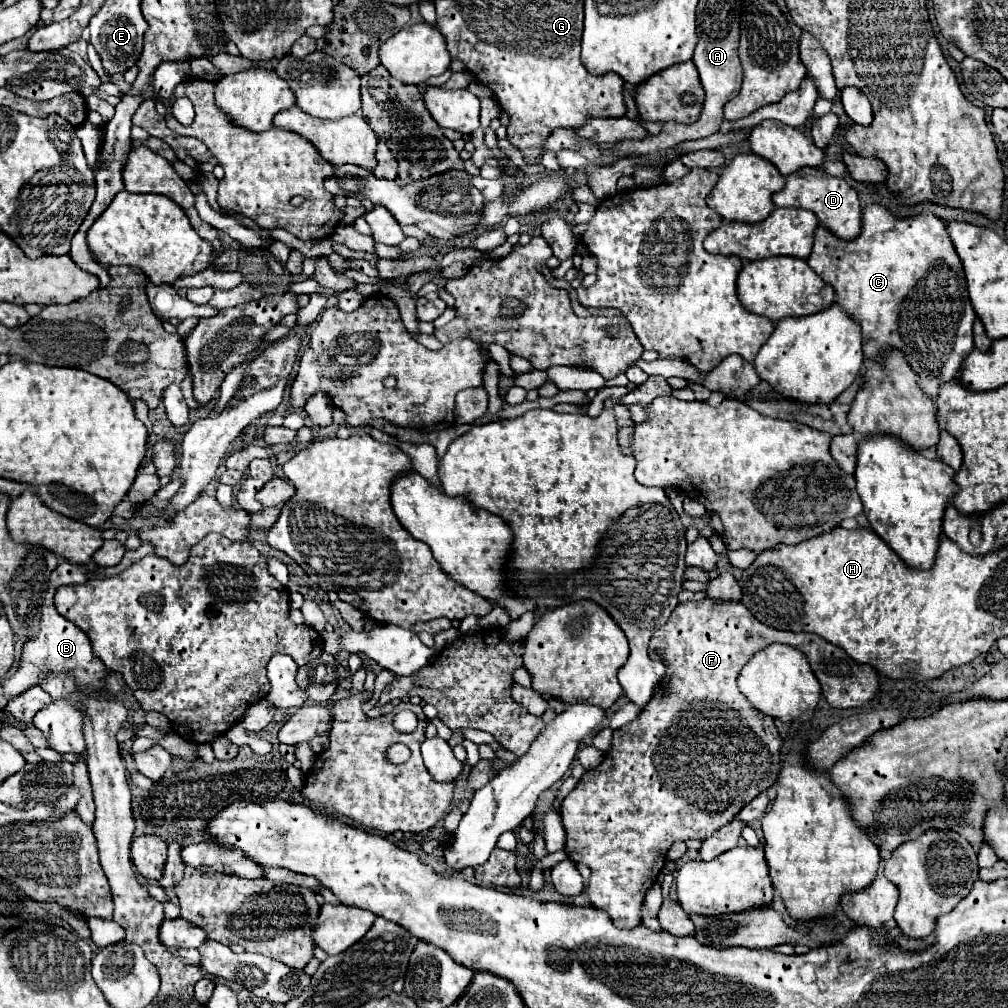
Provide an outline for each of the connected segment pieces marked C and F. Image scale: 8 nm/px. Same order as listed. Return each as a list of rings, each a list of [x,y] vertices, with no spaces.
[[[872,202],[862,210],[862,232],[854,240],[842,240],[828,228],[818,226],[808,264],[834,288],[836,302],[860,324],[864,354],[880,360],[878,352],[882,352],[882,348],[902,348],[910,366],[918,372],[920,384],[928,396],[938,396],[938,384],[952,380],[964,358],[972,352],[972,324],[976,320],[976,312],[968,300],[964,268],[944,222],[932,212],[900,218],[892,214],[890,208]]]
[[[694,600],[694,602],[684,602],[684,604],[678,604],[676,610],[672,612],[670,620],[658,628],[654,634],[652,634],[652,640],[650,640],[650,650],[658,650],[658,648],[664,648],[664,656],[662,656],[662,662],[666,664],[666,676],[664,680],[658,684],[658,688],[654,690],[654,696],[650,700],[650,704],[646,704],[646,708],[640,712],[640,716],[636,720],[632,720],[630,724],[622,726],[620,730],[614,730],[614,740],[612,740],[612,748],[610,752],[606,752],[602,764],[598,768],[592,768],[588,770],[578,786],[562,800],[562,808],[560,808],[560,818],[562,818],[562,824],[564,824],[564,830],[566,830],[566,854],[570,860],[574,860],[576,864],[586,864],[590,870],[592,870],[592,876],[590,876],[590,886],[584,888],[590,904],[598,910],[604,910],[610,920],[614,922],[614,926],[618,928],[636,928],[642,924],[642,902],[644,902],[644,896],[646,892],[650,890],[650,886],[656,882],[656,876],[658,872],[664,868],[664,862],[666,862],[666,854],[670,850],[670,846],[674,842],[686,842],[690,838],[698,838],[698,840],[706,840],[714,830],[718,830],[722,824],[728,824],[754,796],[758,796],[758,792],[770,788],[776,778],[778,778],[778,772],[780,772],[780,750],[782,750],[782,738],[774,726],[774,720],[766,714],[762,714],[760,710],[756,710],[750,702],[746,702],[746,696],[738,690],[736,686],[736,678],[738,678],[738,672],[742,670],[742,664],[746,664],[746,660],[750,660],[750,656],[754,652],[758,652],[758,648],[764,648],[766,644],[772,644],[772,642],[784,642],[784,644],[790,644],[798,650],[802,650],[806,656],[808,656],[808,662],[812,666],[812,672],[814,676],[818,678],[820,686],[822,686],[822,696],[828,700],[830,706],[834,708],[862,708],[862,706],[868,706],[880,692],[880,674],[870,668],[868,664],[858,664],[854,662],[842,648],[826,642],[824,638],[816,636],[816,634],[808,634],[808,632],[788,632],[788,630],[776,630],[776,628],[770,628],[762,622],[758,622],[750,610],[744,606],[744,604],[714,604],[712,600]]]

